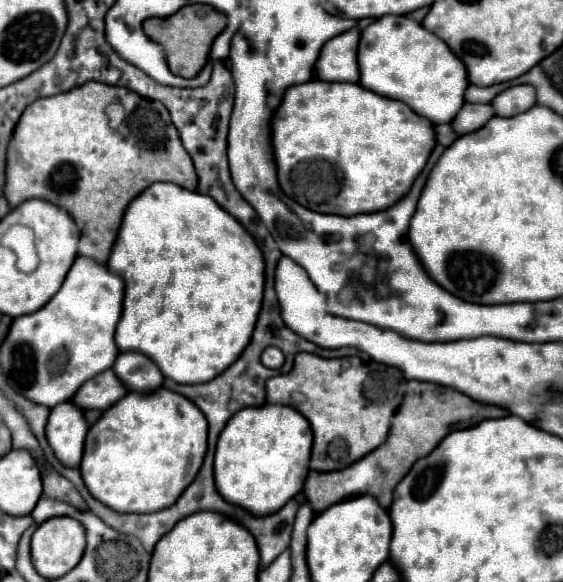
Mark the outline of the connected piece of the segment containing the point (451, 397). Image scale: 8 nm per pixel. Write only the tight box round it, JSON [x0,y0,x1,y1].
[303,381,509,513]

